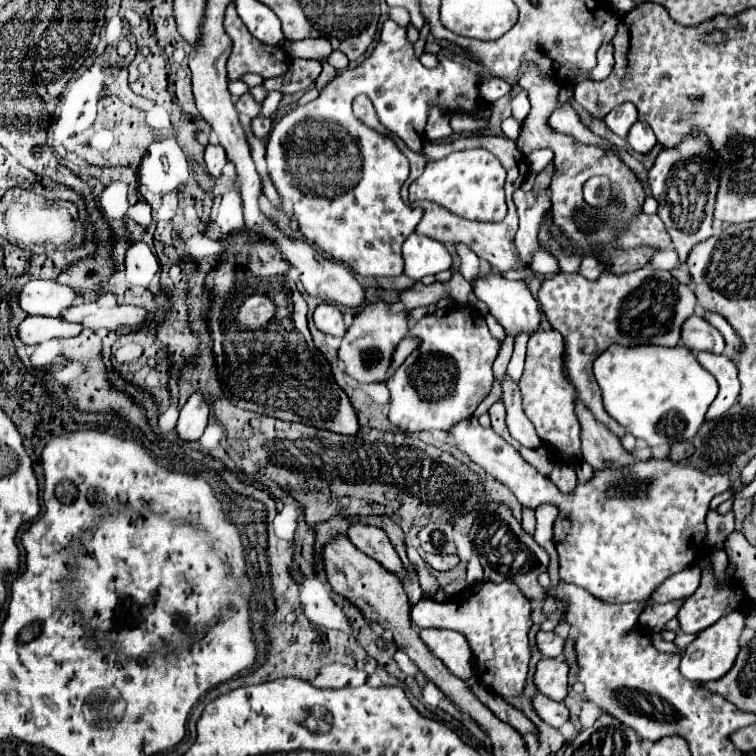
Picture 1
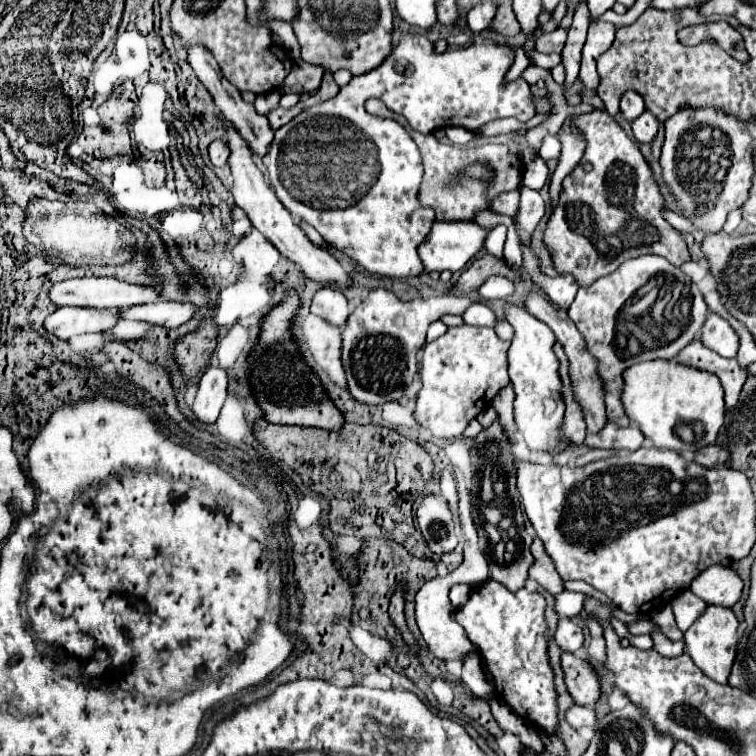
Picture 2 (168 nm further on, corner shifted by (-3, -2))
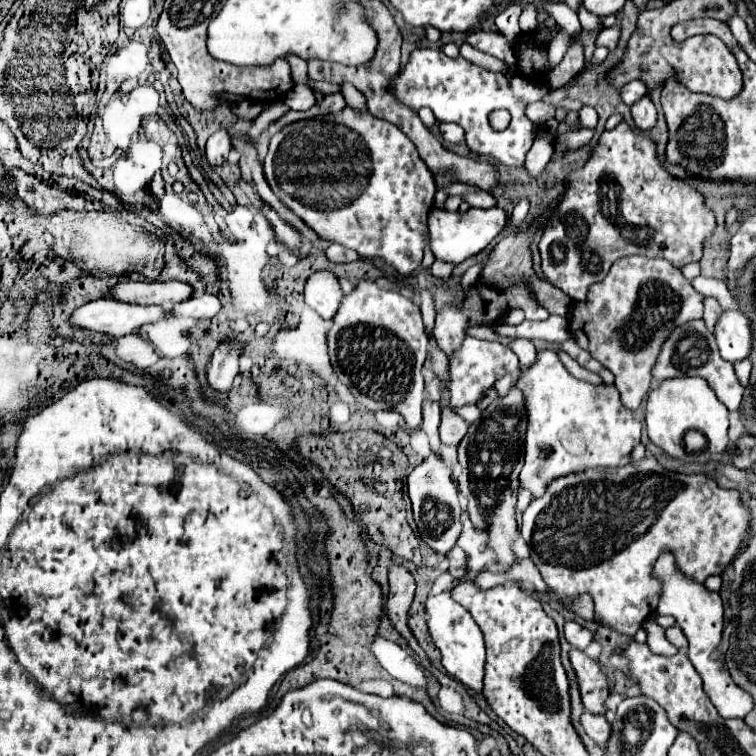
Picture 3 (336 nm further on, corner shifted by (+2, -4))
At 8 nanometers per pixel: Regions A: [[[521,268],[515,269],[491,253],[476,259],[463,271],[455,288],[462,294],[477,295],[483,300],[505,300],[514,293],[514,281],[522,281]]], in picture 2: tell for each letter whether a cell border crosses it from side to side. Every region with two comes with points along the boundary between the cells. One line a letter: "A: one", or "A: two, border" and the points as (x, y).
A: two, border (513, 282), (505, 276), (492, 275), (474, 292), (475, 294)

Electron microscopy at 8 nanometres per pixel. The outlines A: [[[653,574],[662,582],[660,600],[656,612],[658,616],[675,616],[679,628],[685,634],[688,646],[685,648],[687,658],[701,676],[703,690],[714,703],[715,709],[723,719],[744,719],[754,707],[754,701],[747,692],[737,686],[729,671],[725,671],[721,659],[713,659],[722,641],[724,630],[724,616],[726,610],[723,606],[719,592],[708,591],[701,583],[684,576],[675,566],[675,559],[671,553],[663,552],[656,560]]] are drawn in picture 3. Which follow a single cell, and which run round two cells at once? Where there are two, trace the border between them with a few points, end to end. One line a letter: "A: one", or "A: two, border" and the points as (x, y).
A: one

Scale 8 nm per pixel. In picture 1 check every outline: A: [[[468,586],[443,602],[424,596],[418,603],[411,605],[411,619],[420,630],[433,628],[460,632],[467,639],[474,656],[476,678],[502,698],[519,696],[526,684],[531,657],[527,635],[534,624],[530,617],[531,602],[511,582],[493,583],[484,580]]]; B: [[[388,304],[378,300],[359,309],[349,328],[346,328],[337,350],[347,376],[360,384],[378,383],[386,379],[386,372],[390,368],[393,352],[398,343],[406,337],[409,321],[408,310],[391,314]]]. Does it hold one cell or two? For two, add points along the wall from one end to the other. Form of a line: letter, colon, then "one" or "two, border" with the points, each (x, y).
A: one
B: one

